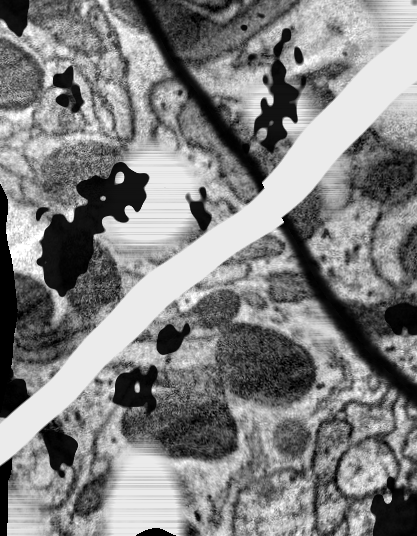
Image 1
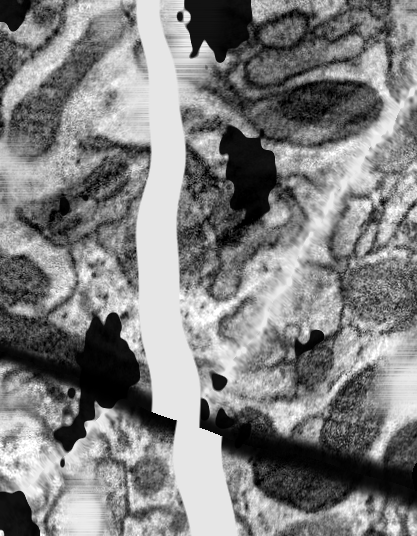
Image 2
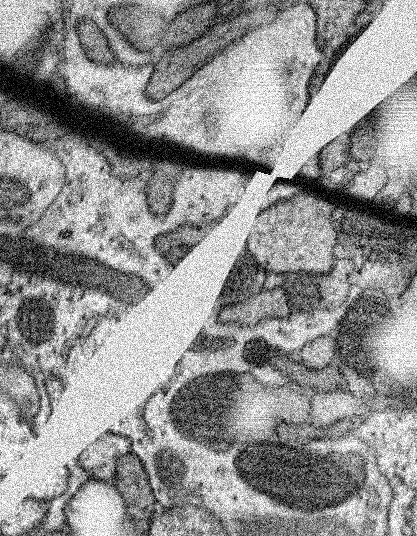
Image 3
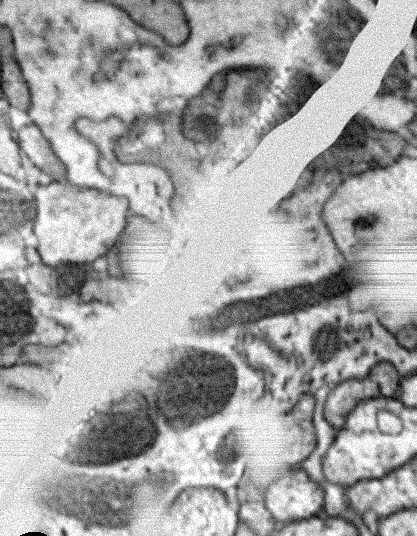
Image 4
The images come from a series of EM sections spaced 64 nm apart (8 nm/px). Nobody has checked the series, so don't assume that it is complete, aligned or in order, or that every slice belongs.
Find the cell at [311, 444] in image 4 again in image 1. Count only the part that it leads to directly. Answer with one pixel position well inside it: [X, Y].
[371, 421]

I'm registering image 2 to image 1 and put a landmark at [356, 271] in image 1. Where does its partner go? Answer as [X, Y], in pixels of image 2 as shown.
[85, 304]

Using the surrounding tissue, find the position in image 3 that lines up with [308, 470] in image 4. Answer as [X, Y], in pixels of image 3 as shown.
[81, 486]

